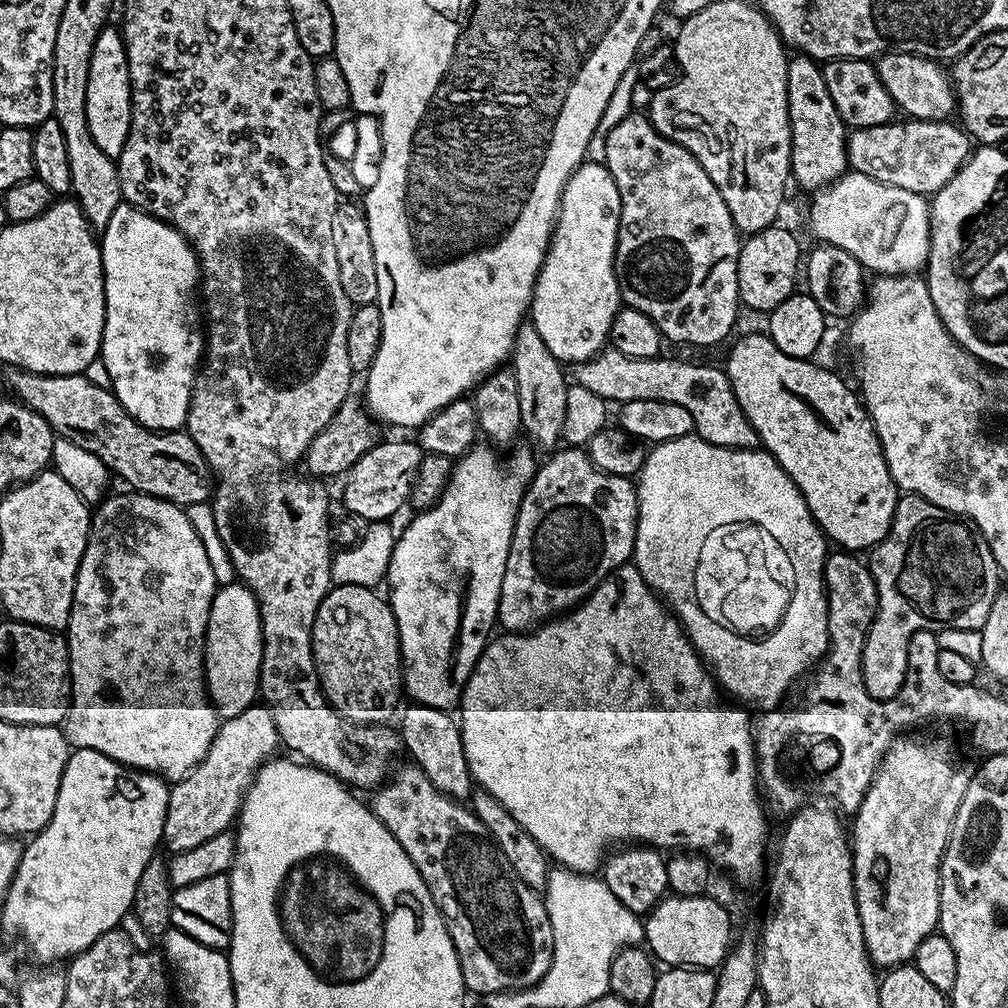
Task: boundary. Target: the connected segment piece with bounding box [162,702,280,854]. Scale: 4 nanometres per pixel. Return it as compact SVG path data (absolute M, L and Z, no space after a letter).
M260 702L242 710L242 714L229 716L220 725L214 742L210 742L210 750L206 750L206 758L198 762L198 766L190 775L175 781L168 790L168 809L164 823L163 847L169 848L169 853L175 854L182 850L194 850L201 842L214 838L214 834L222 834L233 827L234 821L240 815L240 806L244 802L244 794L252 785L261 764L268 763L277 755L276 748L280 744L280 735L274 724L270 710Z

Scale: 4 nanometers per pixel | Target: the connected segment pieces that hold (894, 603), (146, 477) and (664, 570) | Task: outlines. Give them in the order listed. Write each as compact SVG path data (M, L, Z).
M907 494L897 499L890 530L867 553L866 563L877 586L877 608L864 636L860 682L870 698L893 699L902 690L907 676L908 643L912 635L920 629L936 632L942 628L979 632L986 622L986 614L990 614L990 606L994 606L997 592L1001 591L1002 573L986 538L975 524L942 510L942 506L934 506L934 502L926 502L926 498Z
M5 367L4 380L8 383L7 391L21 404L32 408L52 427L53 433L62 439L68 439L92 452L98 457L107 469L116 477L120 476L131 491L145 493L148 496L162 498L180 507L187 508L191 504L203 504L213 493L213 474L208 467L202 450L187 434L187 431L156 432L153 428L147 428L133 418L129 412L118 402L111 387L89 378L86 374L75 372L69 376L51 376L50 374L38 374L25 368Z
M693 434L673 440L663 440L645 455L644 465L636 484L636 497L638 498L638 522L632 560L636 569L642 574L645 584L670 605L676 619L683 624L685 632L688 633L688 639L699 652L701 660L710 669L717 685L725 693L728 691L730 695L745 700L745 702L740 701L745 705L779 705L784 691L808 667L811 669L819 665L824 658L824 653L828 651L828 598L824 587L826 537L816 525L816 520L810 514L804 496L798 490L796 483L785 474L782 466L767 450L723 448L714 446L701 436Z

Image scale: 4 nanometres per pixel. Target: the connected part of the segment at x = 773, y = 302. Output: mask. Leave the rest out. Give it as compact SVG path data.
M773 226L753 232L740 245L738 254L738 294L741 305L746 309L767 314L773 312L786 298L796 291L798 273L802 268L802 252L796 236L788 228Z

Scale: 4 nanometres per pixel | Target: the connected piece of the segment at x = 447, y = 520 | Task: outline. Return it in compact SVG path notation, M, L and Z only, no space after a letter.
M483 443L469 448L455 461L439 504L425 512L415 513L411 517L413 520L405 526L404 533L400 532L395 537L386 575L386 599L392 606L400 639L403 691L407 699L409 696L409 701L445 710L459 705L466 682L484 647L490 643L492 627L497 627L496 611L502 590L502 574L506 574L506 558L510 554L518 506L538 467L531 447L517 447L512 450L517 452L509 451L508 461L504 461L496 457L495 447Z

